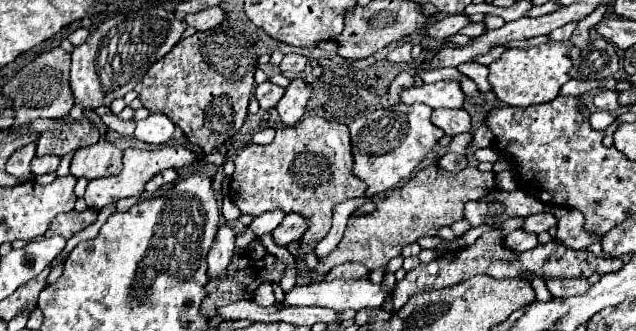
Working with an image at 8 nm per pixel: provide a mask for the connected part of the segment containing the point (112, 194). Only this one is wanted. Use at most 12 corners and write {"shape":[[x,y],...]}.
{"shape":[[184,145],[124,149],[124,169],[92,179],[84,201],[102,209],[142,197],[150,177],[192,165]]}

